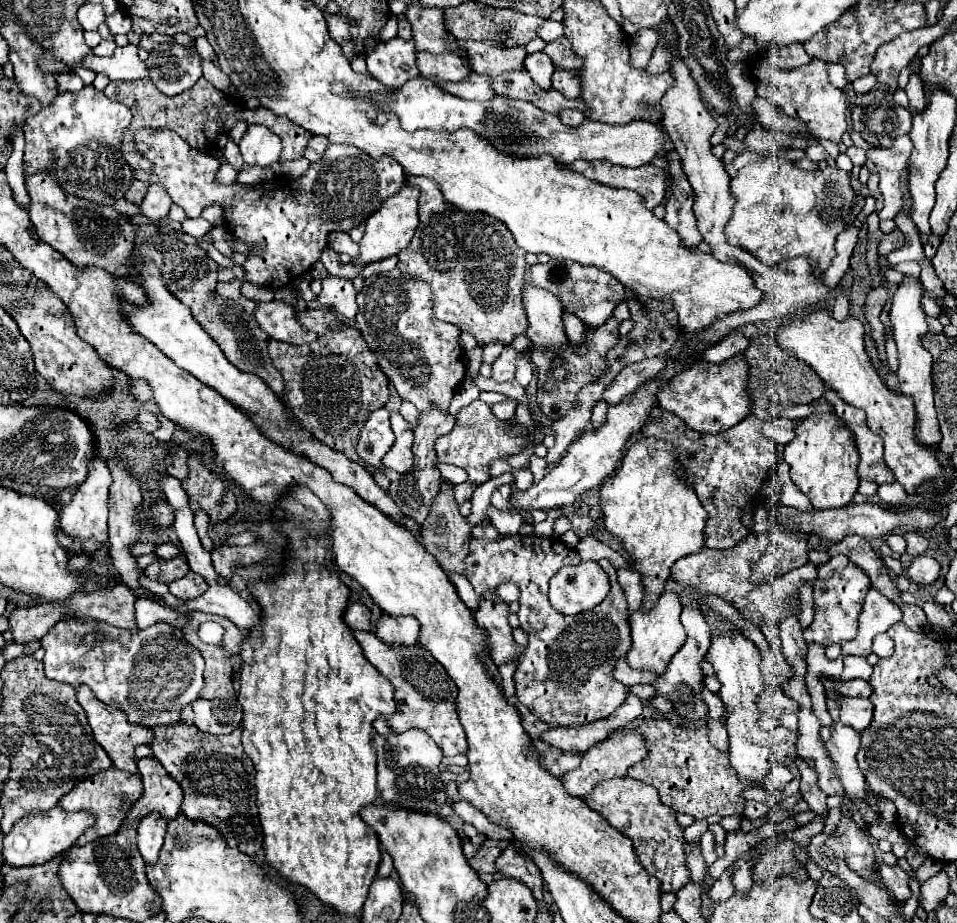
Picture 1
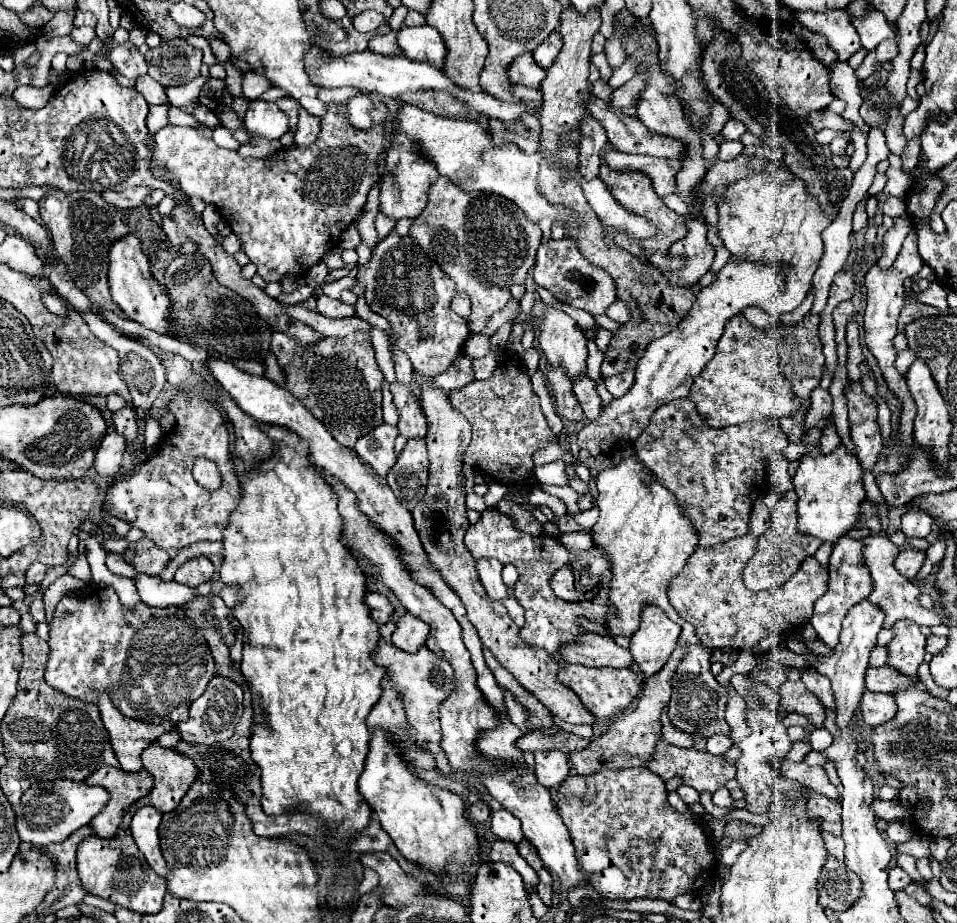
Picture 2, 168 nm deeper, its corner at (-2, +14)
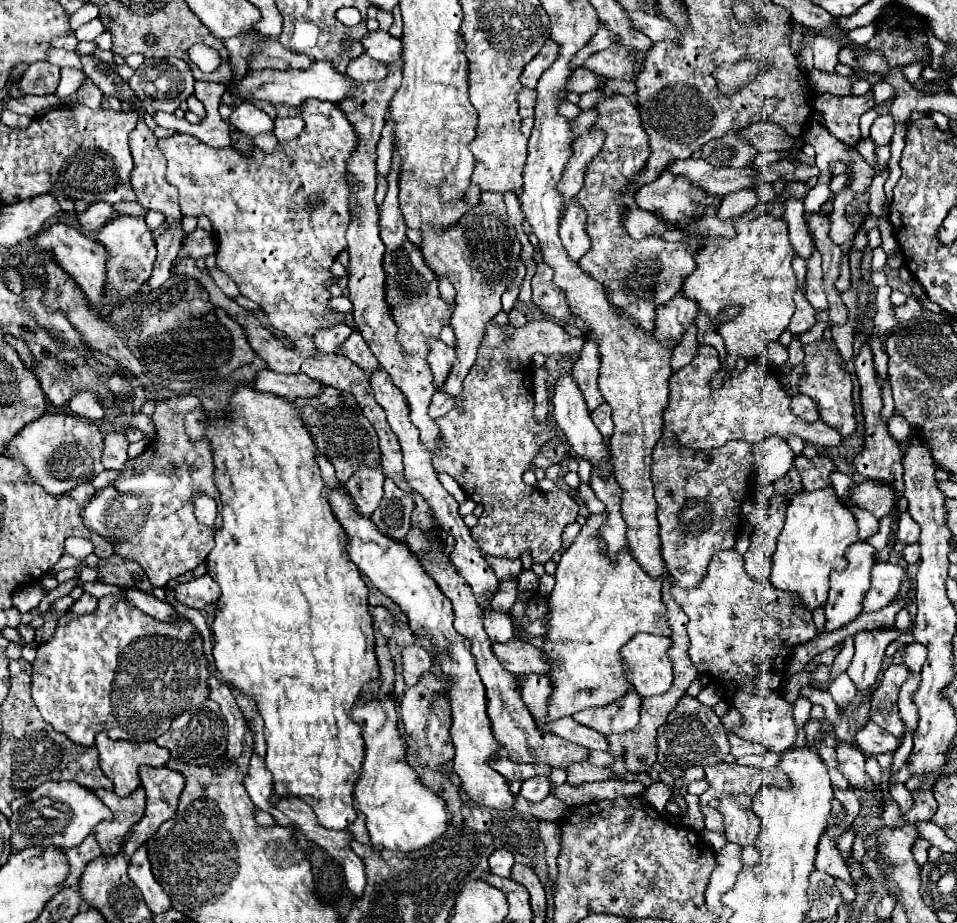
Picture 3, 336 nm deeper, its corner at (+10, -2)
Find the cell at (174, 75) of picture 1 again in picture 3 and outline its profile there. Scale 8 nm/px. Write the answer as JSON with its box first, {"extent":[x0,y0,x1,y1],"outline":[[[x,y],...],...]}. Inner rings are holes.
{"extent":[128,58,194,112],"outline":[[[148,58],[138,70],[134,70],[128,84],[142,102],[162,112],[174,112],[180,102],[184,102],[194,92],[194,78],[190,66],[180,58]]]}

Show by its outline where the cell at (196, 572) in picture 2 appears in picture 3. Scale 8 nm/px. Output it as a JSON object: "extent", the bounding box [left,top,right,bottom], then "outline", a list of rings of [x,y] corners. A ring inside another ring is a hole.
{"extent":[174,574,220,610],"outline":[[[208,574],[194,578],[190,582],[182,582],[174,588],[176,600],[180,604],[186,604],[196,610],[202,610],[210,602],[216,602],[218,594],[220,594],[220,590],[216,588],[216,582]]]}

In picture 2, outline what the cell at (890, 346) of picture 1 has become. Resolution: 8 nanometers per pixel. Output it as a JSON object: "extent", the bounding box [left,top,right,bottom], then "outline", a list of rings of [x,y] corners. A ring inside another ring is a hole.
{"extent":[896,350,916,378],"outline":[[[908,350],[900,352],[900,354],[898,354],[898,358],[896,358],[896,370],[906,378],[908,368],[912,366],[912,362],[914,362],[914,360],[916,360],[916,354],[914,354],[914,352],[908,352]]]}

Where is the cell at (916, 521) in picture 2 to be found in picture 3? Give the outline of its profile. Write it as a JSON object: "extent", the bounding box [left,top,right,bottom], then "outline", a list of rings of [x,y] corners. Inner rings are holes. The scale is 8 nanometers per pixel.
{"extent":[896,512,920,544],"outline":[[[904,512],[898,520],[898,532],[896,532],[896,540],[902,544],[916,544],[920,536],[920,526],[908,516],[908,512]]]}

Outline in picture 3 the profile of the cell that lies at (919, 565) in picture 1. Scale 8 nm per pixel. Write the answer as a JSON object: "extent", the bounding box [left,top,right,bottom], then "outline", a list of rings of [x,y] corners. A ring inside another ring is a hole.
{"extent":[864,562,906,612],"outline":[[[890,562],[874,564],[872,586],[864,600],[864,612],[888,606],[898,596],[904,578],[906,578],[906,568],[902,564],[890,564]]]}

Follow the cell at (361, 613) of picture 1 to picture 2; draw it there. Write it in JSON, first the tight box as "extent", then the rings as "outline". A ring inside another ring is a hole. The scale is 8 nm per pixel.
{"extent":[366,592,394,624],"outline":[[[368,592],[368,594],[366,594],[366,604],[372,608],[372,618],[374,618],[378,624],[390,622],[390,618],[392,618],[392,614],[394,614],[394,606],[388,602],[386,596],[376,594],[376,592]]]}

